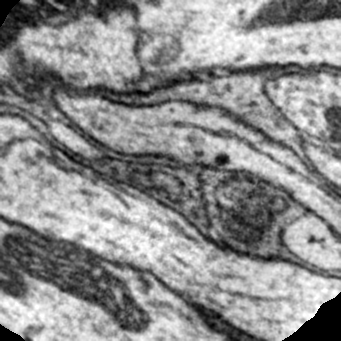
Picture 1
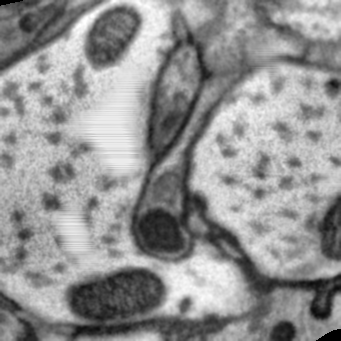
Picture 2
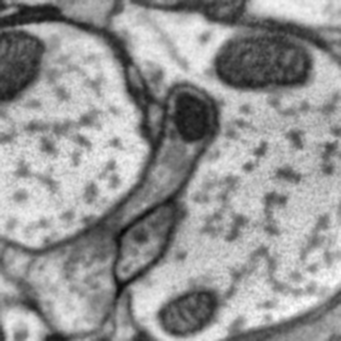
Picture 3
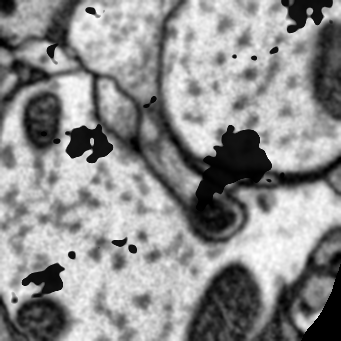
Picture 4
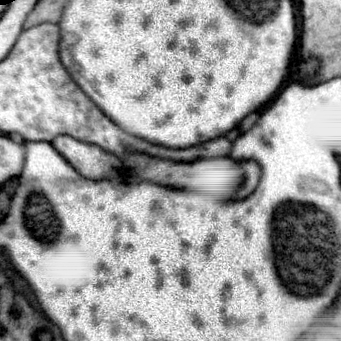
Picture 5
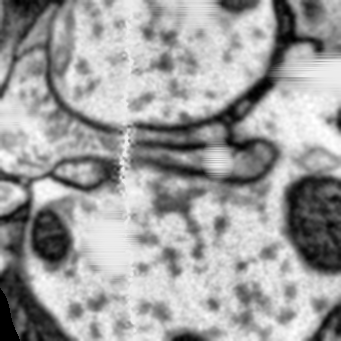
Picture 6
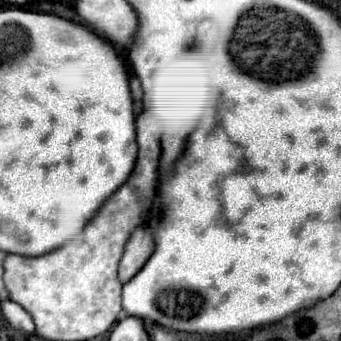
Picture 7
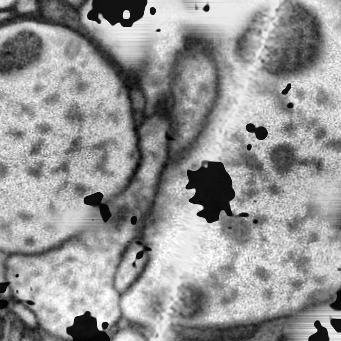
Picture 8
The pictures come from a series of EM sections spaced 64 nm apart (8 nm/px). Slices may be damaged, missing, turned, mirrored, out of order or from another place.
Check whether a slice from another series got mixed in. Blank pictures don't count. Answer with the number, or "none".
1

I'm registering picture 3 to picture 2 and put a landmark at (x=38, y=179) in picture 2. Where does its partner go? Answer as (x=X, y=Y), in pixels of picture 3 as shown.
(x=300, y=198)

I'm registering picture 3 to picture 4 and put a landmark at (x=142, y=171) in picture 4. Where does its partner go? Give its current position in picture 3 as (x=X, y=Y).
(x=188, y=191)

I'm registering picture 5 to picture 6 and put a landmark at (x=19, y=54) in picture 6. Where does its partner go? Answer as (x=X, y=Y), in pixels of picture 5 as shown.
(x=26, y=28)

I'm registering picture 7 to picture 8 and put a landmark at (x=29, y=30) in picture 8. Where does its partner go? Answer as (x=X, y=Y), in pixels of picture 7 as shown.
(x=16, y=19)

